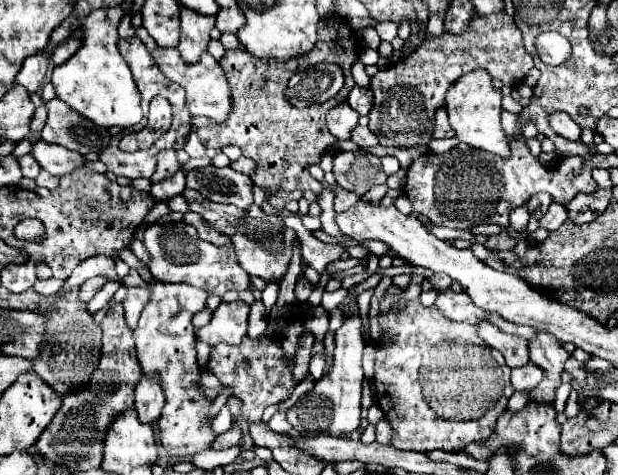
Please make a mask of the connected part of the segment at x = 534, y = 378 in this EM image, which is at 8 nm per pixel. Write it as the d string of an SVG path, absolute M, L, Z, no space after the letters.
M528 363L526 367L512 369L512 385L516 391L534 389L542 379L544 379L544 371L534 363Z

